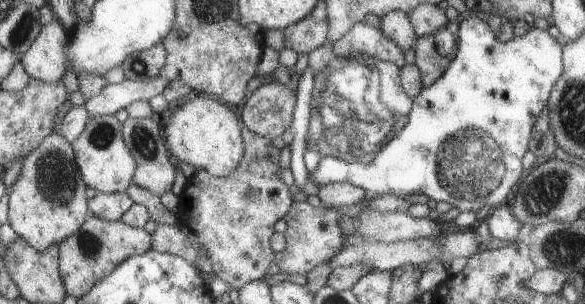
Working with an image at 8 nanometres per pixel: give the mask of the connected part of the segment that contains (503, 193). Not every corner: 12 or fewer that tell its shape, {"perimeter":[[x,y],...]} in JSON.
{"perimeter":[[461,24],[370,164],[311,174],[462,212],[521,180],[563,73],[548,30]]}

